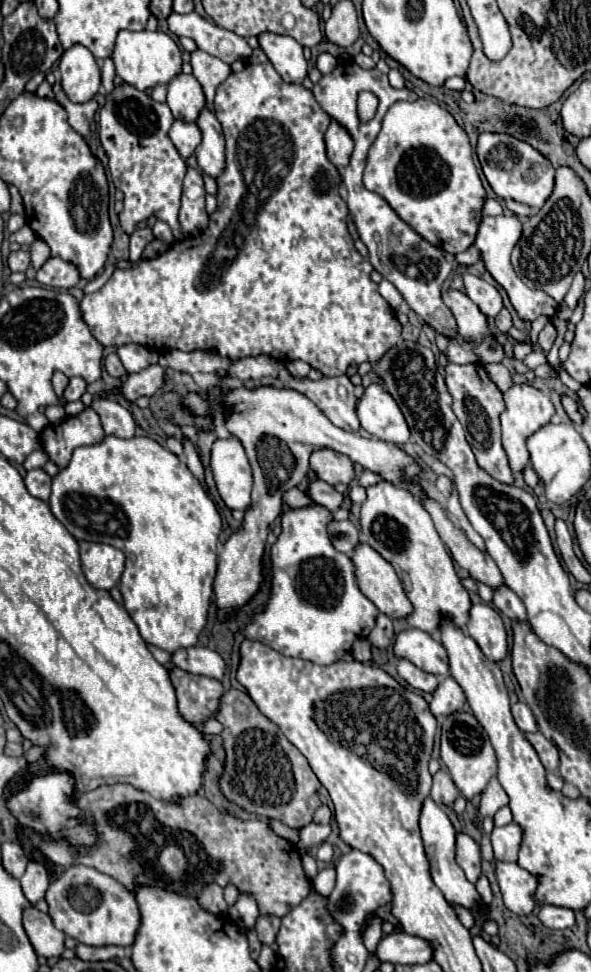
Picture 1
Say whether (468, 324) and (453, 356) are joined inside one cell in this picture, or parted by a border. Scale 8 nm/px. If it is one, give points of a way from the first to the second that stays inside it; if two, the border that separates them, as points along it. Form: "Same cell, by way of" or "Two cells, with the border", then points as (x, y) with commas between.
Two cells, with the border (458, 339), (475, 348), (475, 352), (480, 356), (480, 362)

